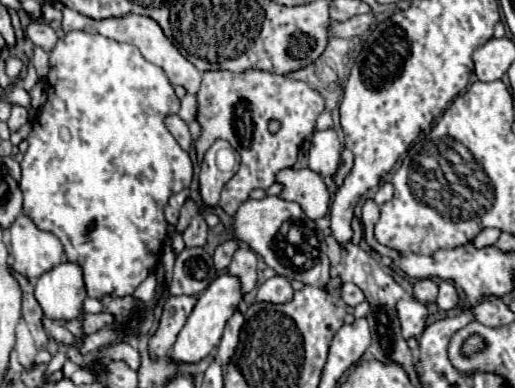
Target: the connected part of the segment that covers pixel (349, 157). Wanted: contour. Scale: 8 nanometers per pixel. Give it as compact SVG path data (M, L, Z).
M343 147L343 165L341 165L339 173L335 175L335 183L337 183L337 185L343 183L343 179L349 175L351 167L353 167L353 153L351 153L347 147Z

